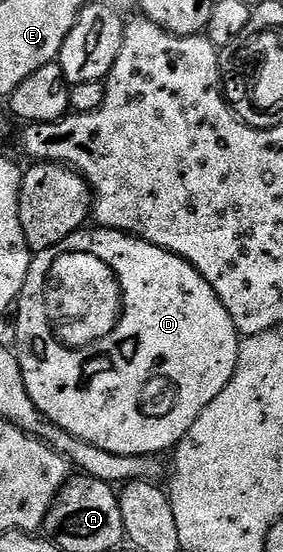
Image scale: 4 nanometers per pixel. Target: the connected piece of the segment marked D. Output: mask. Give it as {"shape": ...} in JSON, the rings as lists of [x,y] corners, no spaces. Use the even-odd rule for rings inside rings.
{"shape":[[[90,228],[77,229],[72,235],[68,235],[68,239],[64,239],[47,249],[37,250],[33,254],[28,279],[24,283],[22,293],[16,302],[16,313],[18,309],[18,345],[16,344],[16,352],[20,363],[20,371],[24,375],[24,387],[28,387],[28,395],[32,399],[32,403],[53,425],[58,425],[64,431],[68,431],[96,447],[104,447],[104,451],[112,451],[112,455],[117,457],[162,455],[165,449],[166,452],[173,450],[174,446],[180,443],[180,439],[184,439],[188,427],[192,427],[192,423],[196,423],[196,419],[200,419],[200,411],[204,411],[204,407],[208,407],[208,403],[212,403],[212,399],[216,399],[216,395],[220,395],[220,391],[224,391],[224,387],[228,387],[228,383],[236,371],[240,334],[238,328],[234,325],[232,315],[228,315],[224,303],[218,298],[216,291],[208,283],[208,279],[204,279],[204,275],[200,275],[200,271],[196,271],[196,267],[192,267],[182,257],[169,253],[158,245],[153,245],[151,241],[145,241],[143,237],[135,237],[132,233],[124,233],[121,229]],[[70,252],[97,254],[117,277],[122,292],[121,316],[118,322],[115,323],[113,331],[95,344],[85,345],[82,348],[70,348],[59,341],[53,327],[50,325],[48,311],[45,307],[46,280],[52,270],[52,265],[56,263],[59,254]]]}

